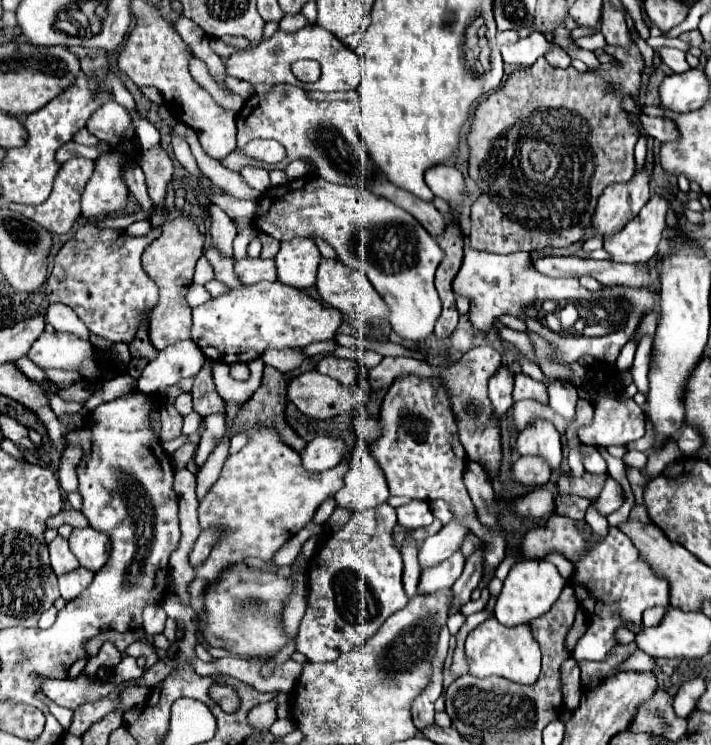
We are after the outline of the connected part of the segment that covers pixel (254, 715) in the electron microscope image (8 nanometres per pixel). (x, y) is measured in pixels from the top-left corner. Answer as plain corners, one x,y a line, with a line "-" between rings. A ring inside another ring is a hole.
268,701
268,703
262,703
260,707
254,707
254,711
250,711
250,721
256,727
270,729
270,725
276,721
276,703

